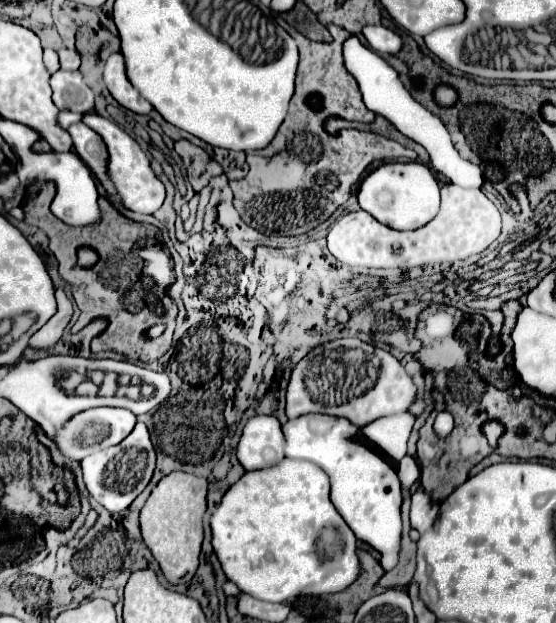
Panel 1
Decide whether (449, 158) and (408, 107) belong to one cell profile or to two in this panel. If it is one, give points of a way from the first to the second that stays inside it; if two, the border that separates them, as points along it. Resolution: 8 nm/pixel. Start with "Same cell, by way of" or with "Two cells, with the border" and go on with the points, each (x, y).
Same cell, by way of (429, 132)

